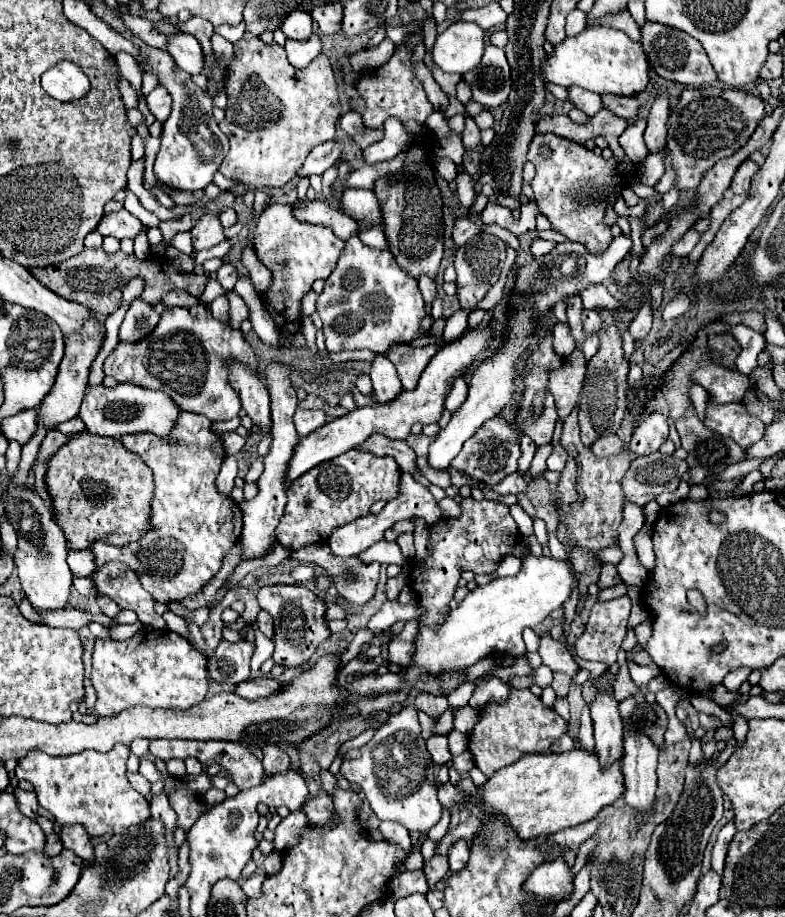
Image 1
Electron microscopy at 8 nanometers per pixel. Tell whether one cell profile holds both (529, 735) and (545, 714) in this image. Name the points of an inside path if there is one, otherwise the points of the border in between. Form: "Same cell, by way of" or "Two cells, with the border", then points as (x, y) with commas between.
Same cell, by way of (536, 724)

